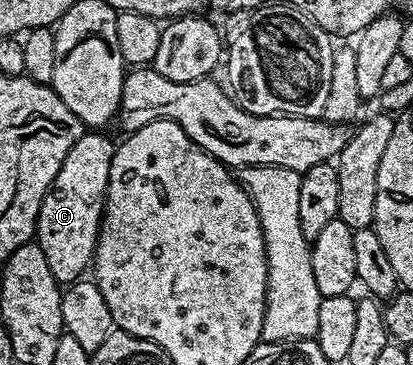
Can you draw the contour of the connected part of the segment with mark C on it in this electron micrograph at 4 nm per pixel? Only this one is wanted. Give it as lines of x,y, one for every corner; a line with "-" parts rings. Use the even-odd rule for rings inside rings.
88,130
77,141
77,145
73,145
73,149
69,149
69,153
65,153
65,161
61,161
61,169
57,169
57,177
53,181
51,189
45,193
45,197
41,201
41,209
39,210
39,216
37,217
37,225
35,226
34,242
39,244
41,253
45,253
45,261
49,261
49,270
52,271
53,277
61,285
70,285
80,278
79,275
83,270
92,266
95,258
95,246
99,244
99,224
103,222
103,213
105,210
105,204
107,202
107,186
109,185
109,169
111,168
111,162
115,156
115,148
117,146
116,140
111,140
109,136
103,135
107,133
100,133
98,130

